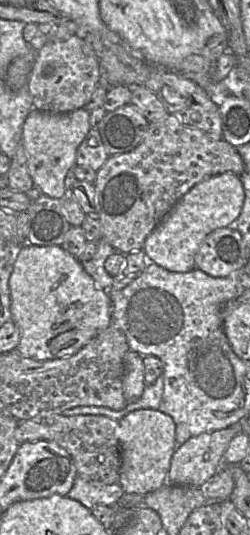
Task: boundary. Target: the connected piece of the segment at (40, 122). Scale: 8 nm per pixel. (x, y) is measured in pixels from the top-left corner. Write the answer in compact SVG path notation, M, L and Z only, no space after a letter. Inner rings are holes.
M84 108L63 113L47 113L32 109L22 127L21 143L27 157L27 167L34 187L43 195L60 199L65 192L64 180L70 168L76 166L76 151L91 126L90 112Z

